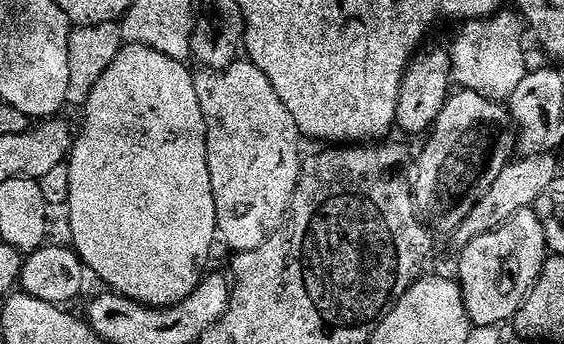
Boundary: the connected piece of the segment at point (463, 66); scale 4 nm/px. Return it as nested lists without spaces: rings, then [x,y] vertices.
[[[507,16],[485,19],[468,19],[464,23],[467,25],[456,34],[455,41],[449,44],[451,74],[460,89],[481,92],[492,98],[507,98],[529,71],[523,57],[523,44],[519,41],[519,28]]]

